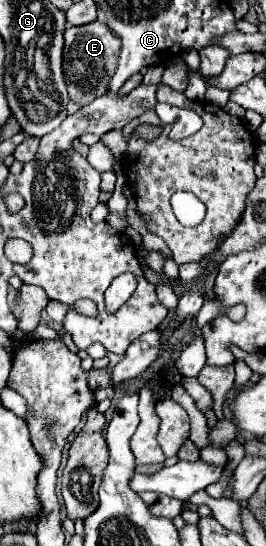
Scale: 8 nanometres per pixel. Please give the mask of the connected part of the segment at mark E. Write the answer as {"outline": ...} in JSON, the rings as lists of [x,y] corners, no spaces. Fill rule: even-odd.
{"outline":[[[94,21],[80,27],[68,27],[64,31],[64,77],[68,85],[68,95],[78,105],[88,105],[92,99],[106,93],[108,79],[116,69],[120,53],[120,39],[104,27],[104,23]]]}

